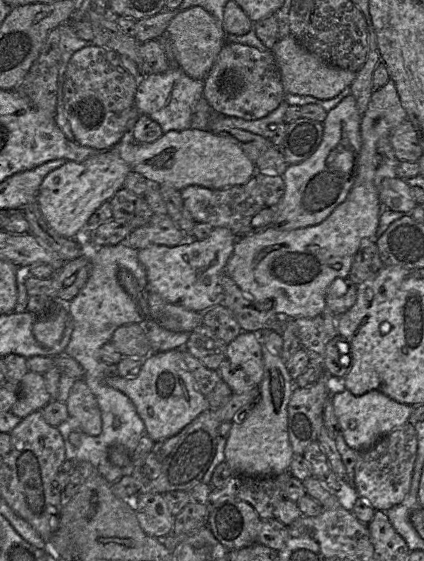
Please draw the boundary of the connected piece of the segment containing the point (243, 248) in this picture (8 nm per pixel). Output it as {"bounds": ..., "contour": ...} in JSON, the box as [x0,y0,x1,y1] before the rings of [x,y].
{"bounds":[226,81,407,319],"contour":[[[389,81],[373,91],[368,107],[361,118],[361,150],[356,177],[346,199],[320,224],[292,231],[280,231],[273,226],[264,231],[237,238],[234,250],[226,265],[226,274],[232,278],[244,294],[258,302],[272,301],[274,311],[282,318],[313,319],[326,309],[330,285],[336,279],[349,278],[349,272],[363,239],[374,239],[381,214],[381,202],[374,185],[375,155],[378,141],[389,137],[393,129],[407,119],[395,83]]]}

